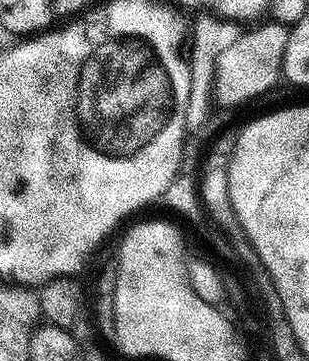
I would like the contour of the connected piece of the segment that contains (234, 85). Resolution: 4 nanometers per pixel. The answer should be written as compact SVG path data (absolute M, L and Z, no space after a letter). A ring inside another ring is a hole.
M269 20L236 37L225 48L223 61L215 76L214 97L223 106L239 106L269 91L282 79L285 50L288 48L290 29L279 22ZM268 22L267 24L265 24Z

